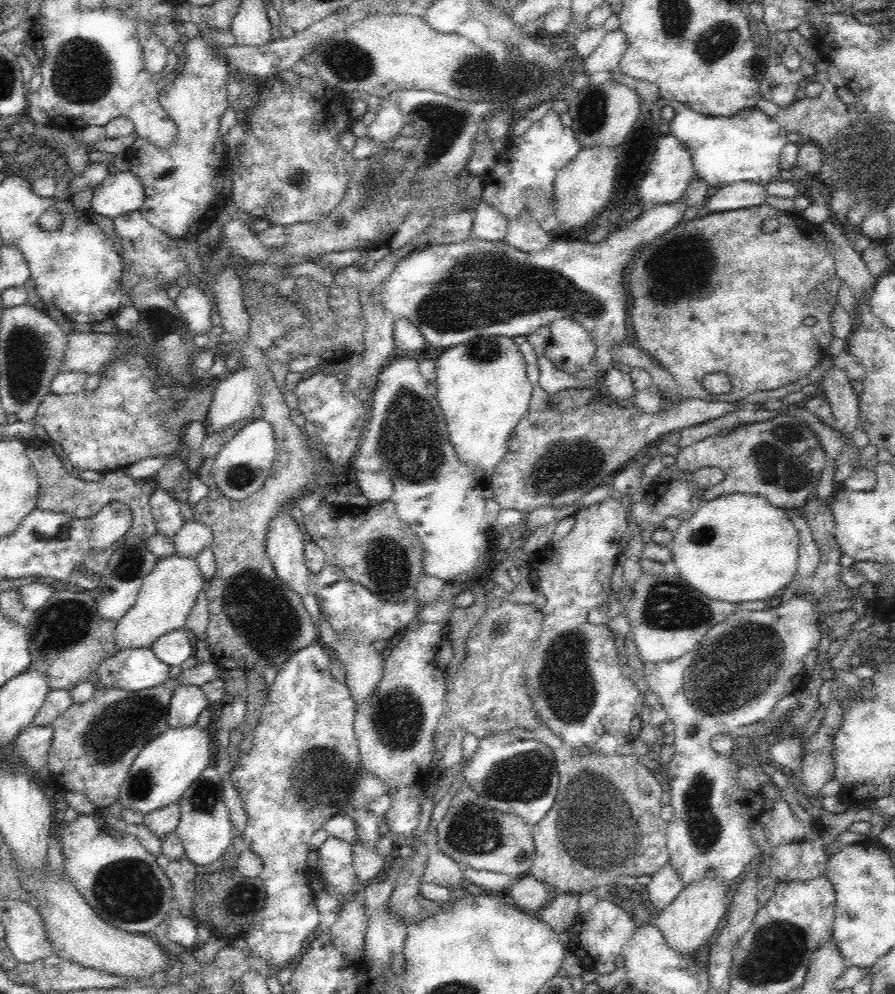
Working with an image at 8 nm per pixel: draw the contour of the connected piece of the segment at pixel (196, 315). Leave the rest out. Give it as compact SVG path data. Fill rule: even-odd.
M190 282L180 291L174 302L185 326L192 334L208 333L213 328L210 321L213 305L200 283Z

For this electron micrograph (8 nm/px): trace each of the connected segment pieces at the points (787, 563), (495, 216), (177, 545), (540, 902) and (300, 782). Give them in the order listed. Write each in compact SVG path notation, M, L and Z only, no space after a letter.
M716 496L682 520L673 533L672 544L677 574L691 588L714 600L768 600L781 594L797 574L798 531L786 509L772 506L761 496Z
M481 201L474 205L472 211L474 221L469 234L470 239L504 241L507 233L508 220L492 205Z
M194 520L184 523L184 526L171 539L176 555L194 560L198 554L214 544L212 529Z
M532 876L518 878L507 890L510 890L516 906L528 912L538 912L540 908L544 908L548 896L552 896L548 886Z
M312 643L292 653L279 666L259 720L239 742L236 767L230 768L233 788L239 793L247 814L243 838L248 848L264 861L259 877L266 891L265 902L261 910L254 913L251 926L244 934L244 951L278 969L300 955L302 942L318 932L318 907L315 892L310 887L312 877L318 872L306 861L314 832L323 828L328 817L338 813L352 814L354 808L366 807L377 796L386 793L383 781L371 775L361 763L353 729L356 702L348 686L332 677L331 658L324 648Z

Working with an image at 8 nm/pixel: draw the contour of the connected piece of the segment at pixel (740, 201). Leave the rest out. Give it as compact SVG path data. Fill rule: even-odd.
M739 181L714 189L714 192L707 197L705 207L710 210L710 213L751 208L764 204L767 196L769 194L765 185Z

